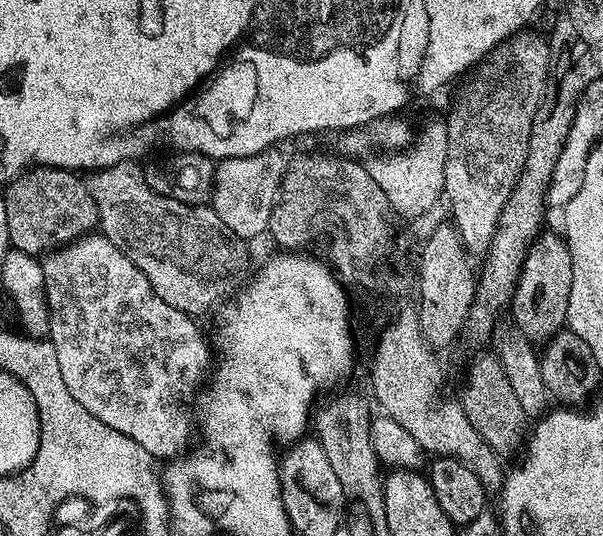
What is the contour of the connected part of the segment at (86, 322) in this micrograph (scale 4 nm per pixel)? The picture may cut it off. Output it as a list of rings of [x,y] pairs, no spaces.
[[[89,234],[77,236],[69,244],[63,245],[45,255],[42,263],[44,265],[44,297],[48,300],[48,335],[47,339],[52,341],[54,351],[58,353],[58,370],[62,370],[62,382],[66,382],[66,390],[83,406],[98,422],[110,426],[110,430],[118,430],[118,434],[126,434],[126,438],[134,438],[142,450],[146,450],[160,462],[171,462],[187,453],[192,440],[192,428],[194,432],[194,412],[188,409],[188,403],[197,399],[202,385],[209,379],[210,365],[214,360],[214,352],[204,341],[202,333],[196,329],[197,321],[188,316],[182,310],[174,310],[170,302],[162,302],[158,294],[146,282],[146,274],[134,266],[134,262],[114,242],[110,242],[103,234]]]

